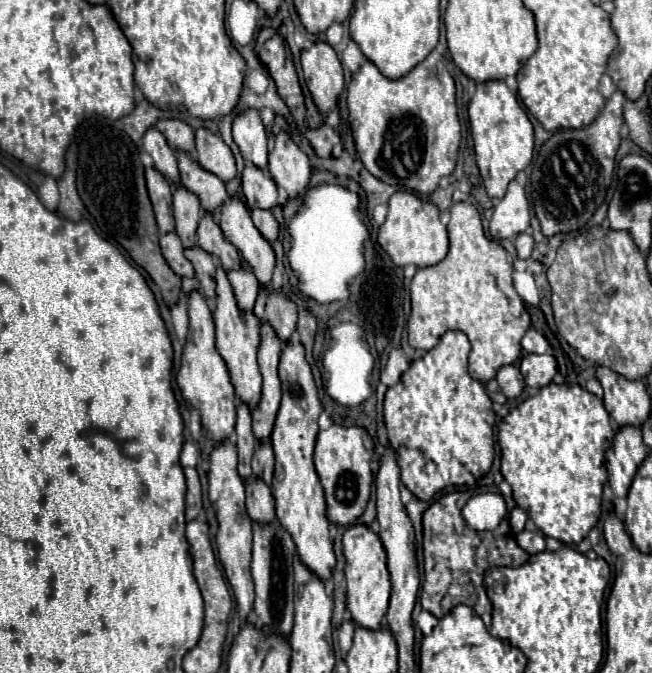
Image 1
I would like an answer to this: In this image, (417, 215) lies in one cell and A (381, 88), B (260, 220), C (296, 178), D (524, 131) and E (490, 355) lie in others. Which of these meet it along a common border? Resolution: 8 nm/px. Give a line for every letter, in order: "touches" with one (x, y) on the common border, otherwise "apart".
A: touches (413, 192)
B: apart
C: apart
D: apart
E: touches (445, 254)

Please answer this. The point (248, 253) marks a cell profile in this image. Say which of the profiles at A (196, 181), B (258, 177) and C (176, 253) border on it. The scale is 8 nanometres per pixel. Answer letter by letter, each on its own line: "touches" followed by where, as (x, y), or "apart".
A: touches (221, 207)
B: touches (245, 203)
C: apart

